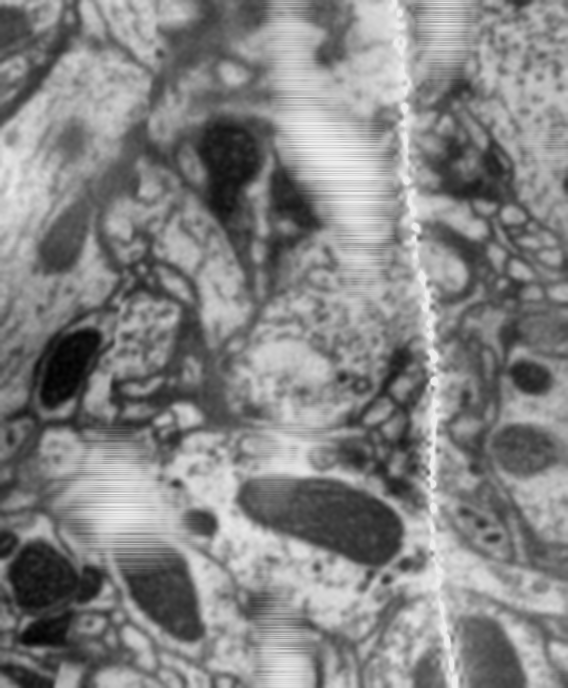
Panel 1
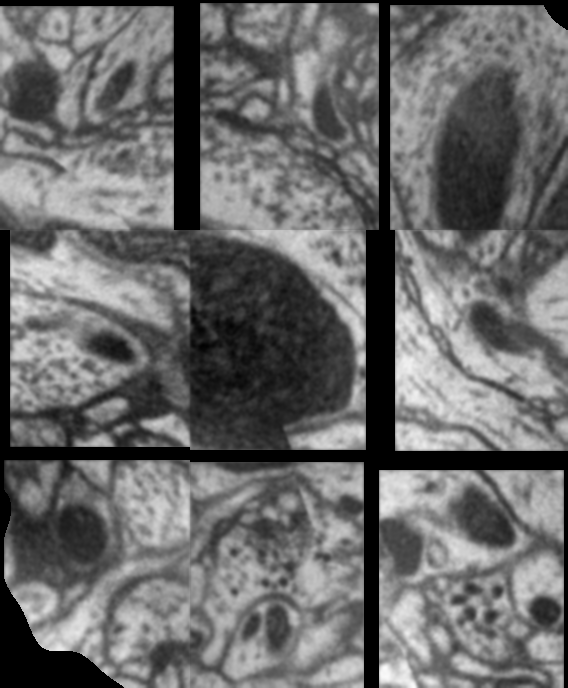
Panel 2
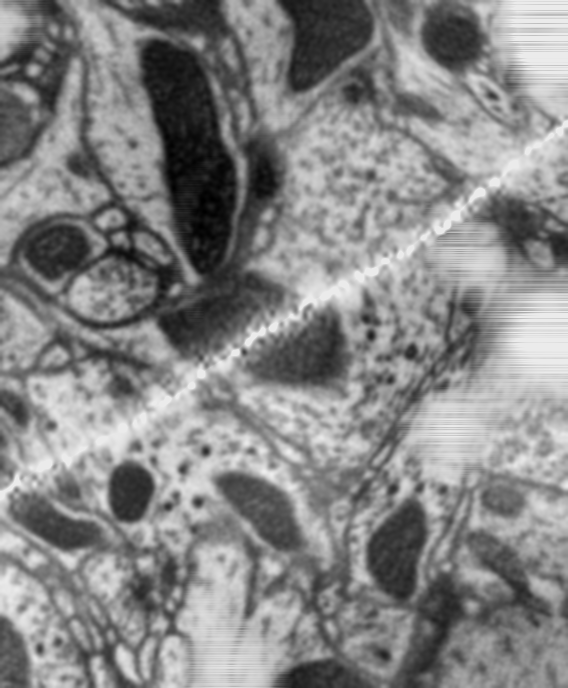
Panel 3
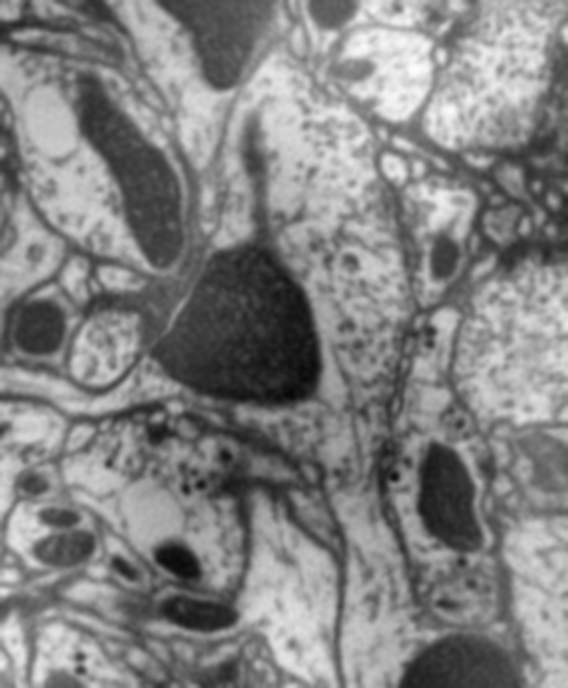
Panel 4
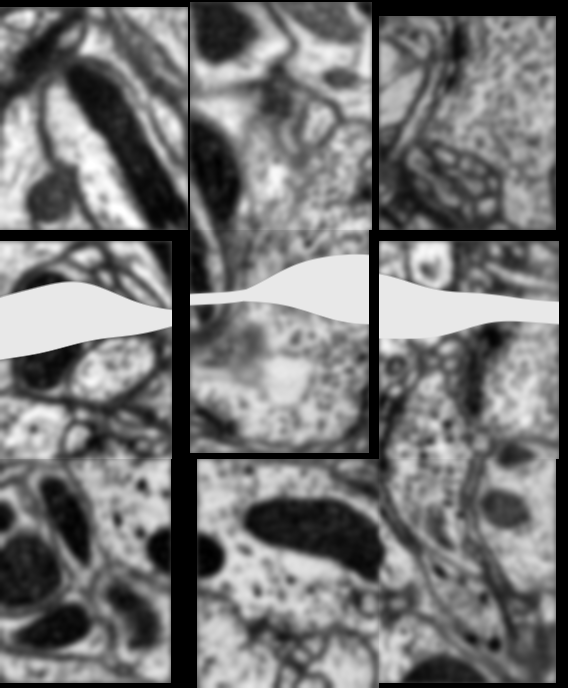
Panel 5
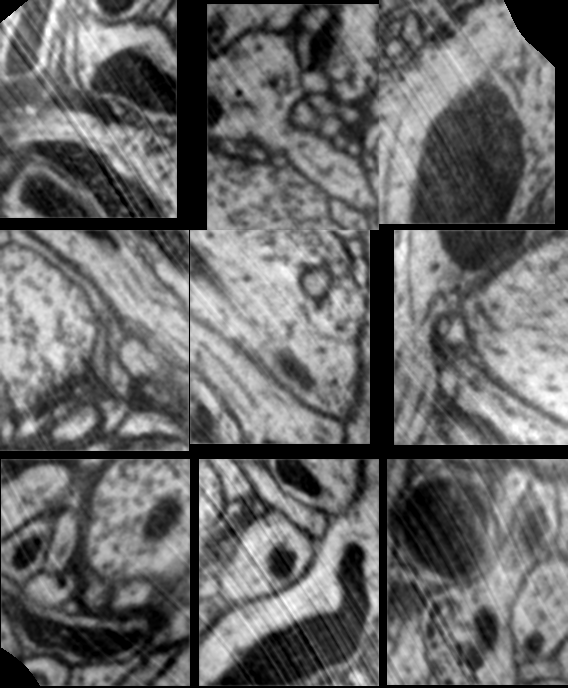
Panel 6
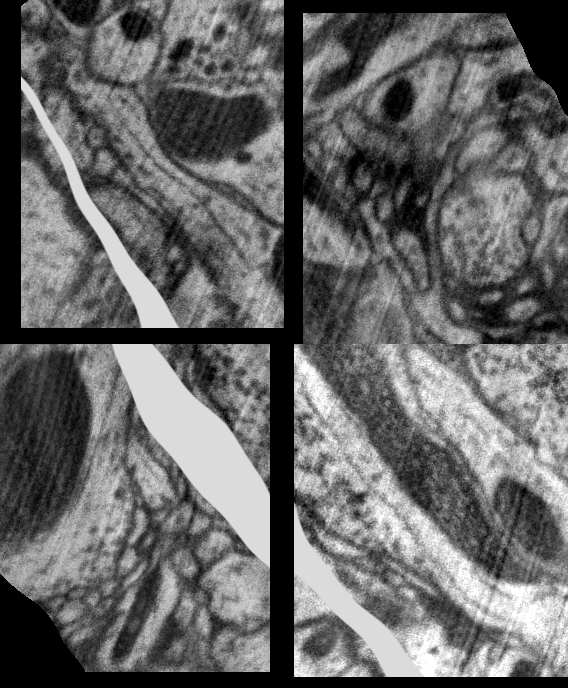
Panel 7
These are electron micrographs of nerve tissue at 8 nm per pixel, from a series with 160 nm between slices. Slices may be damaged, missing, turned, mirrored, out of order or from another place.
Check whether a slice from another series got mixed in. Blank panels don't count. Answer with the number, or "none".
none

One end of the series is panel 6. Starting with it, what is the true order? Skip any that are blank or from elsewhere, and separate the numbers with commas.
6, 7, 2, 4, 3, 5, 1

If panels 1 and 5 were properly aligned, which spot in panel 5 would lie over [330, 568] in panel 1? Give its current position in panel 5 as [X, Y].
[347, 587]

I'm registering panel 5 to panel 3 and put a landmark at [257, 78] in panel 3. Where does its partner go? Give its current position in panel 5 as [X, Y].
[160, 61]

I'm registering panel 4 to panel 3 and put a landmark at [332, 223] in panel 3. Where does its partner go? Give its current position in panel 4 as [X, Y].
[282, 200]

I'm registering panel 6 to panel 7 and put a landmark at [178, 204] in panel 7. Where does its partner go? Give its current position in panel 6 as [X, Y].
[461, 418]

